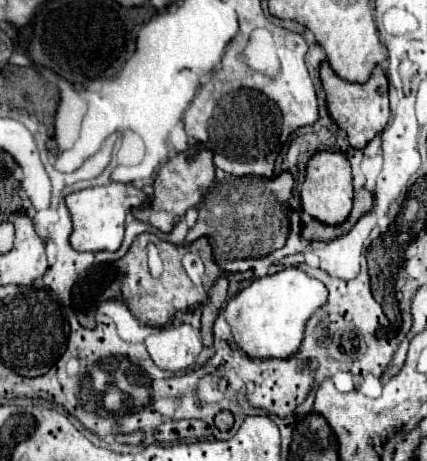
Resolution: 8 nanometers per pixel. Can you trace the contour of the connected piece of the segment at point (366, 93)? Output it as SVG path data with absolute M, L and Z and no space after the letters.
M327 62L321 64L321 82L327 96L327 108L331 118L337 122L341 130L347 132L347 140L351 148L365 148L389 122L389 98L387 98L387 76L385 72L375 66L369 82L365 84L353 84L343 78L339 78Z

